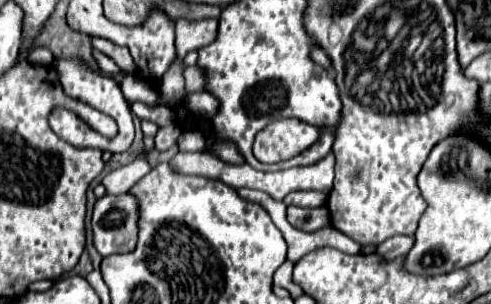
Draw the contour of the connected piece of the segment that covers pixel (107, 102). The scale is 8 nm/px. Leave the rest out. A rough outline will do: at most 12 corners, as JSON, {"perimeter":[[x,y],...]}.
{"perimeter":[[81,58],[54,62],[63,90],[111,116],[119,132],[67,132],[78,148],[125,152],[133,144],[133,118],[117,84]]}

